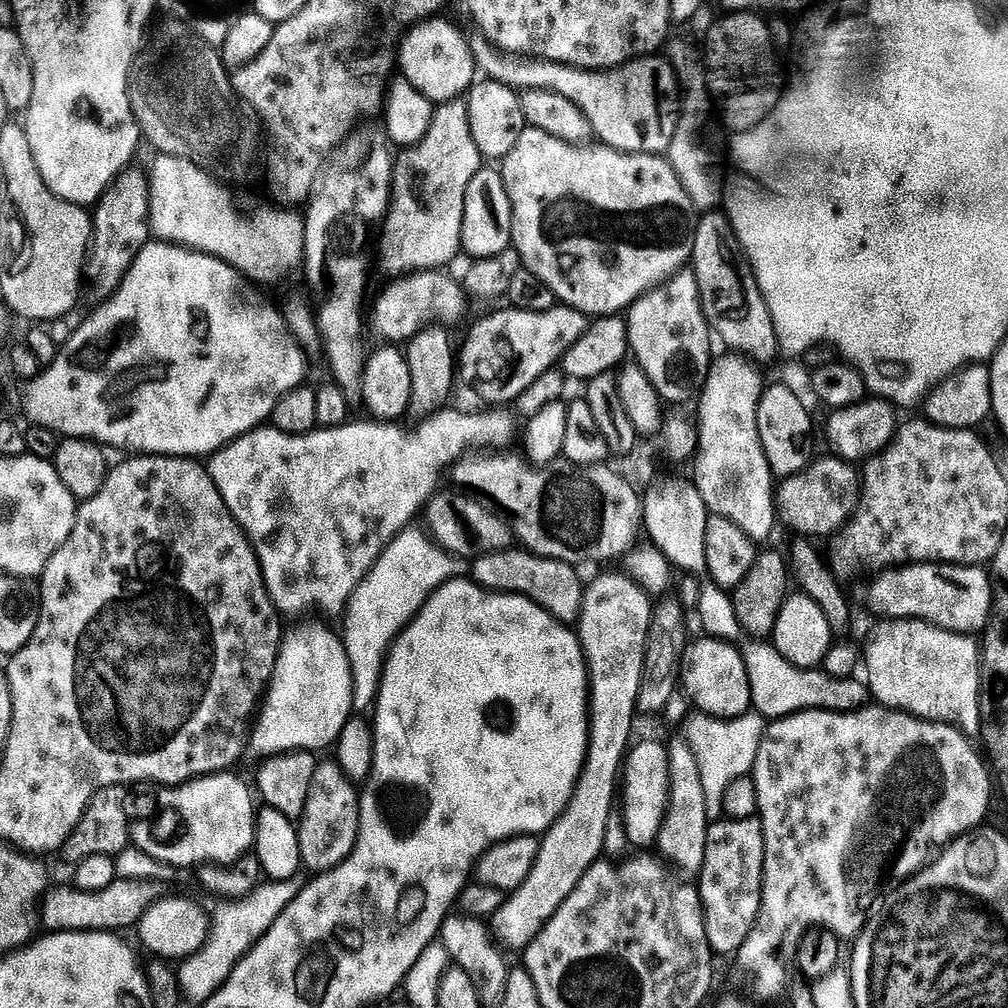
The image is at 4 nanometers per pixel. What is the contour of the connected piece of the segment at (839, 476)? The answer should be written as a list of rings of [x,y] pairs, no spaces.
[[[839,458],[832,460],[820,460],[809,463],[803,472],[797,476],[789,476],[779,481],[775,489],[776,507],[781,521],[784,520],[790,527],[794,528],[801,537],[816,538],[812,536],[832,536],[836,531],[843,529],[845,525],[855,516],[857,508],[860,506],[860,489],[862,487],[862,476],[859,471],[856,472],[851,463]]]

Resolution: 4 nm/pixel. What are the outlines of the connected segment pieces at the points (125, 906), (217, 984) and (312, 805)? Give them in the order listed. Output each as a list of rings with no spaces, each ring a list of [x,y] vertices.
[[[116,879],[101,892],[82,892],[71,887],[53,891],[42,904],[42,924],[57,932],[123,933],[123,928],[135,929],[144,917],[144,911],[158,899],[155,885],[138,880]]]
[[[303,875],[294,878],[261,883],[251,895],[241,900],[224,900],[210,912],[208,938],[193,956],[179,965],[178,975],[183,995],[192,1000],[207,1002],[240,965],[240,961],[274,926],[274,922],[298,898],[306,883]]]
[[[335,762],[317,763],[314,782],[306,798],[306,810],[298,821],[300,834],[300,862],[312,874],[331,872],[356,849],[360,833],[360,792],[357,785],[344,777],[344,771]]]

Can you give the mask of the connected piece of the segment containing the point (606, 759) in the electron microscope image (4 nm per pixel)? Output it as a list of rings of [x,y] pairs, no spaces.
[[[600,576],[593,584],[587,585],[584,594],[584,605],[578,621],[578,635],[580,647],[584,649],[584,659],[588,665],[590,677],[588,757],[584,759],[584,768],[572,792],[572,800],[555,824],[543,833],[540,840],[540,853],[536,856],[536,864],[530,870],[526,882],[522,882],[522,886],[511,893],[505,899],[503,906],[496,911],[496,915],[491,917],[491,931],[505,949],[527,948],[529,942],[547,924],[548,919],[560,909],[562,902],[570,898],[574,886],[578,886],[586,870],[590,870],[590,866],[601,859],[603,853],[607,819],[614,809],[612,799],[615,796],[617,799],[618,785],[622,780],[622,765],[630,748],[628,735],[632,732],[632,719],[637,719],[638,716],[636,699],[640,689],[640,679],[644,673],[644,651],[648,645],[648,631],[652,625],[654,611],[654,604],[648,601],[647,594],[640,589],[643,587],[635,579],[625,576]]]

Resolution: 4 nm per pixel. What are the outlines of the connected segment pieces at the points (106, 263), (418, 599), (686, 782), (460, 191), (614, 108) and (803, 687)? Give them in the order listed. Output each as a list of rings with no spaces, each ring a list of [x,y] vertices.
[[[129,166],[120,173],[112,187],[100,197],[92,216],[90,255],[84,264],[83,287],[80,300],[95,310],[117,292],[138,254],[150,242],[150,176],[137,166]]]
[[[405,530],[384,545],[384,553],[354,590],[343,613],[342,639],[352,668],[352,706],[357,713],[371,709],[380,691],[386,653],[395,639],[412,623],[428,597],[461,575],[465,561],[444,551],[423,531]]]
[[[687,739],[667,741],[666,747],[668,749],[668,811],[660,827],[658,849],[660,848],[661,854],[659,855],[665,861],[668,859],[674,867],[696,874],[699,873],[706,854],[706,834],[710,823],[706,810],[706,794],[702,790],[702,774],[698,770],[698,758],[694,758],[694,750],[689,746]]]
[[[467,99],[448,100],[445,104],[439,105],[432,113],[432,121],[428,127],[428,133],[418,141],[417,144],[411,145],[404,157],[397,159],[394,164],[392,174],[392,202],[388,205],[388,214],[382,221],[384,233],[380,236],[380,264],[389,272],[389,277],[403,278],[409,274],[415,274],[425,270],[440,270],[448,264],[457,255],[461,255],[462,249],[460,239],[462,238],[462,218],[466,210],[466,190],[470,190],[470,182],[474,182],[474,174],[478,174],[482,167],[482,157],[478,146],[474,146],[474,134],[470,134],[470,118],[468,117]]]
[[[476,34],[470,40],[472,57],[476,60],[477,69],[487,79],[496,80],[517,90],[525,92],[546,91],[568,98],[590,118],[595,139],[601,145],[613,148],[615,152],[627,152],[633,156],[658,156],[667,153],[670,142],[676,133],[676,121],[682,111],[682,96],[678,89],[678,81],[672,65],[659,55],[642,56],[621,64],[619,68],[610,68],[599,72],[589,72],[586,68],[572,68],[569,64],[554,64],[547,60],[537,60],[526,56],[513,56],[501,52],[489,40]]]
[[[760,638],[745,639],[742,655],[752,691],[752,708],[769,721],[798,712],[823,710],[825,712],[855,712],[865,707],[866,688],[859,679],[839,680],[816,668],[796,668],[771,643]]]

